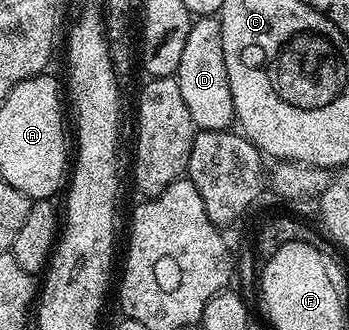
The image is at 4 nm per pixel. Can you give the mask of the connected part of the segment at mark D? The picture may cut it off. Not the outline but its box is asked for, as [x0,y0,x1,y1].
[175,17,235,131]

